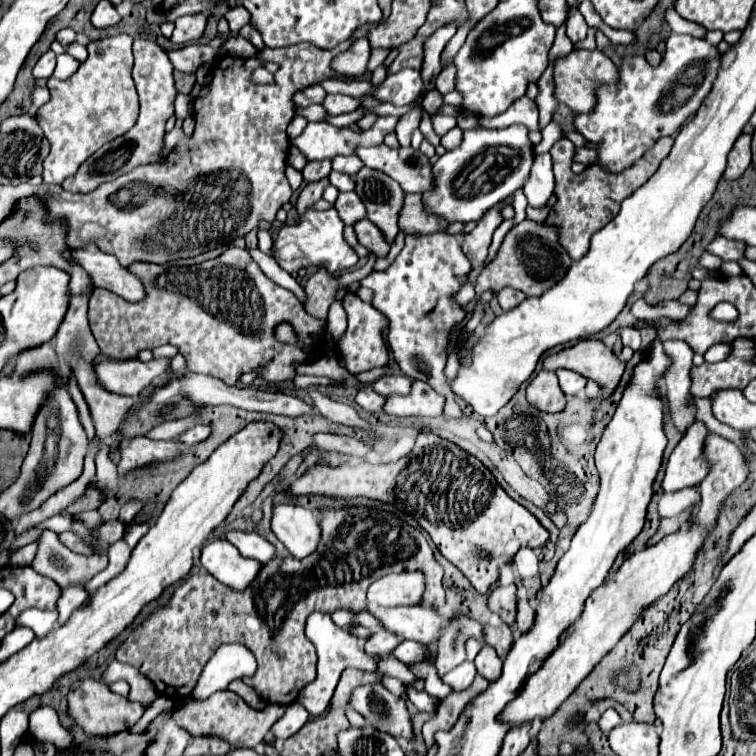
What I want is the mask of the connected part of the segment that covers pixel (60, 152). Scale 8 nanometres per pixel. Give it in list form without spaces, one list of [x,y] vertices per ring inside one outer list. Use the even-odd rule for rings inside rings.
[[[115,35],[99,41],[91,41],[87,45],[89,57],[79,65],[79,69],[65,81],[57,81],[55,77],[47,79],[47,89],[51,91],[49,103],[45,103],[37,111],[37,121],[51,143],[51,151],[43,161],[43,183],[63,183],[67,177],[75,175],[83,161],[87,161],[101,145],[121,137],[127,133],[137,121],[137,91],[133,85],[131,71],[134,63],[132,52],[133,37]]]

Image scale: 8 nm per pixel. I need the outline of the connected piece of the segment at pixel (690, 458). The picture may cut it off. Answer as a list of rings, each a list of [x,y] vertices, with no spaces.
[[[693,423],[669,455],[665,477],[661,483],[661,489],[665,493],[685,487],[697,487],[709,473],[709,463],[703,459],[705,433],[707,429],[703,423]]]

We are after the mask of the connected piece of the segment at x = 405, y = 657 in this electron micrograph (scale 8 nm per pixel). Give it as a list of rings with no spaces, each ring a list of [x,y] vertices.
[[[405,641],[405,643],[399,643],[397,649],[393,649],[391,657],[405,661],[405,665],[411,665],[411,663],[427,661],[429,653],[433,653],[433,651],[435,651],[435,645],[421,645],[415,641]]]

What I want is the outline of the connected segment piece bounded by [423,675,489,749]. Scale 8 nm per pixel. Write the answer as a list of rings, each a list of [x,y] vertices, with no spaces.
[[[477,675],[475,681],[473,681],[473,685],[471,685],[469,689],[459,691],[459,693],[449,693],[445,699],[439,701],[439,707],[437,707],[437,711],[435,711],[435,717],[423,725],[423,739],[425,739],[427,749],[429,749],[429,743],[433,743],[433,735],[435,735],[437,731],[447,731],[447,729],[451,729],[453,723],[457,721],[459,713],[465,709],[465,705],[467,705],[475,695],[479,695],[481,691],[485,691],[487,685],[489,685],[489,683],[487,683],[481,675]]]

